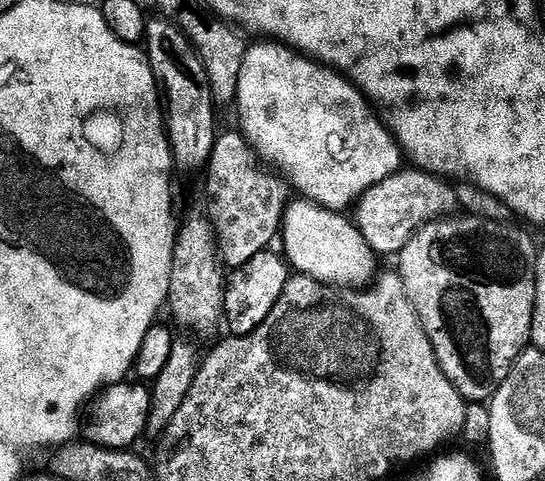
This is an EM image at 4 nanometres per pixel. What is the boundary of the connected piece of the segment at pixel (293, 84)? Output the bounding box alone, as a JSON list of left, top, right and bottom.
[234,43,402,211]

